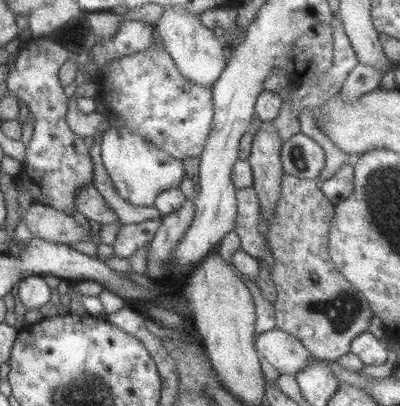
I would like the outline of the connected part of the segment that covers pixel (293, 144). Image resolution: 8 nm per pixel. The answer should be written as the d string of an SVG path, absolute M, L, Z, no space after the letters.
M297 133L282 143L281 166L284 173L302 179L316 179L324 166L324 151L314 139Z

